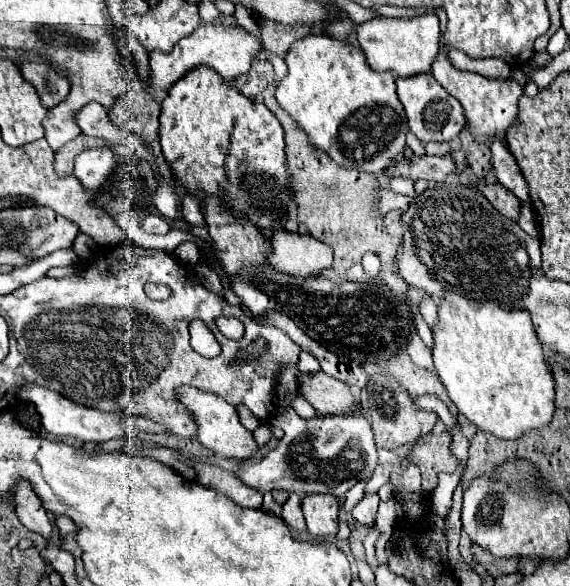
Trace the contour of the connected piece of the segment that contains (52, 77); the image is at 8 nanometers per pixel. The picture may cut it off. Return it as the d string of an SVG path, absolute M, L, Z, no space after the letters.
M23 62L19 68L23 78L35 86L37 96L47 110L55 108L69 96L71 82L57 68L39 62Z

